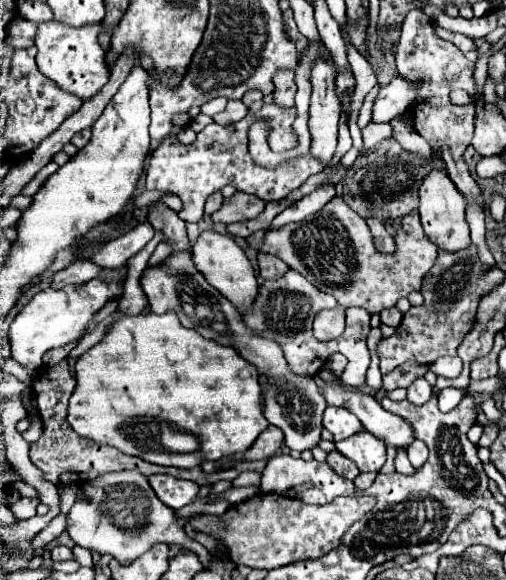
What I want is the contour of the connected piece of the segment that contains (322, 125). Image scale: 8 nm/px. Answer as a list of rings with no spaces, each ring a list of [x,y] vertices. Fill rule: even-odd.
[[[324,63],[312,69],[312,107],[310,107],[310,133],[312,147],[310,155],[324,167],[330,165],[338,143],[338,119],[340,101],[336,99],[332,79],[336,71],[328,71]]]

